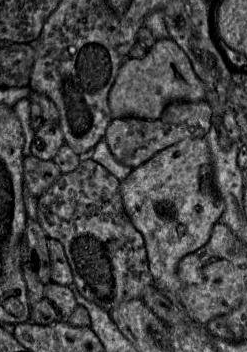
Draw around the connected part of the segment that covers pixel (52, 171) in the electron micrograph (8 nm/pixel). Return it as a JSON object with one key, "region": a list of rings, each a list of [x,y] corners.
{"region":[[[33,155],[23,159],[24,188],[28,194],[39,198],[62,175],[53,160],[41,160]]]}

